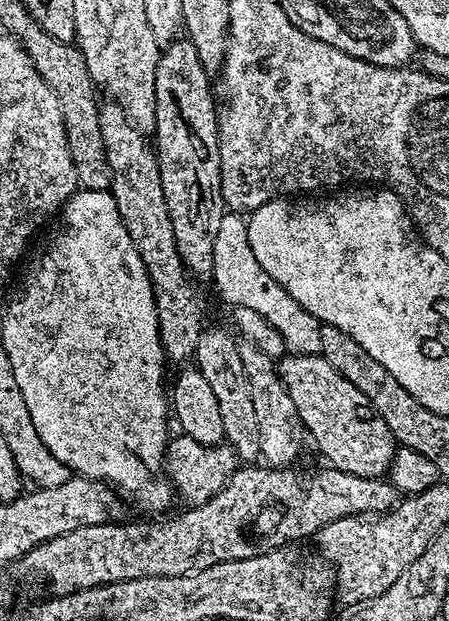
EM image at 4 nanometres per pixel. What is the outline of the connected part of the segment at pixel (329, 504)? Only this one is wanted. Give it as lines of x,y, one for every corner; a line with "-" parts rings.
238,466
235,467
234,473
230,475
229,482
216,493
212,498
208,498
208,502
197,506
187,507
186,512
179,514
175,520
166,520
163,524
118,524
119,522
111,522
108,524
93,524
92,526
80,526
71,532
60,534
56,538
46,540
42,544
36,545
28,554
21,556
16,562
16,569
22,576
27,576
28,579
34,580
39,576
46,583
46,588
51,597
57,598
67,596
73,592
79,592
85,588
95,588
101,584
115,584
121,580
131,580
132,578
148,578
149,576
189,576
191,572
199,572
200,570
208,570
208,566
216,566
220,562
228,562
229,560
243,560
244,558
252,558
258,556
261,552
266,552
272,548
279,548
282,545
289,545
291,542
306,538
312,538
324,526
328,526
328,522
336,522
336,518
348,518
349,516
364,516
369,517
371,514
381,514
390,511
395,507
396,489
389,479
375,478
372,476
357,476
356,474
348,474
341,472
338,468
329,466
323,467
323,472
318,472
311,478
307,484
298,484
296,477
286,468
272,468
269,466
261,466
262,468
250,468
254,466

